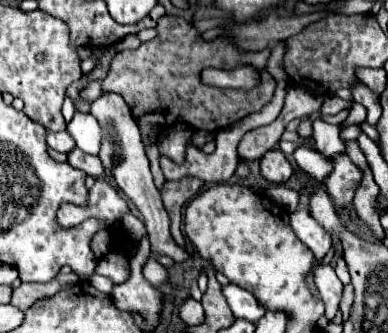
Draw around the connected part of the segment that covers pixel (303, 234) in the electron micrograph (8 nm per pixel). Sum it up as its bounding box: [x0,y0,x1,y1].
[289,192,331,260]

